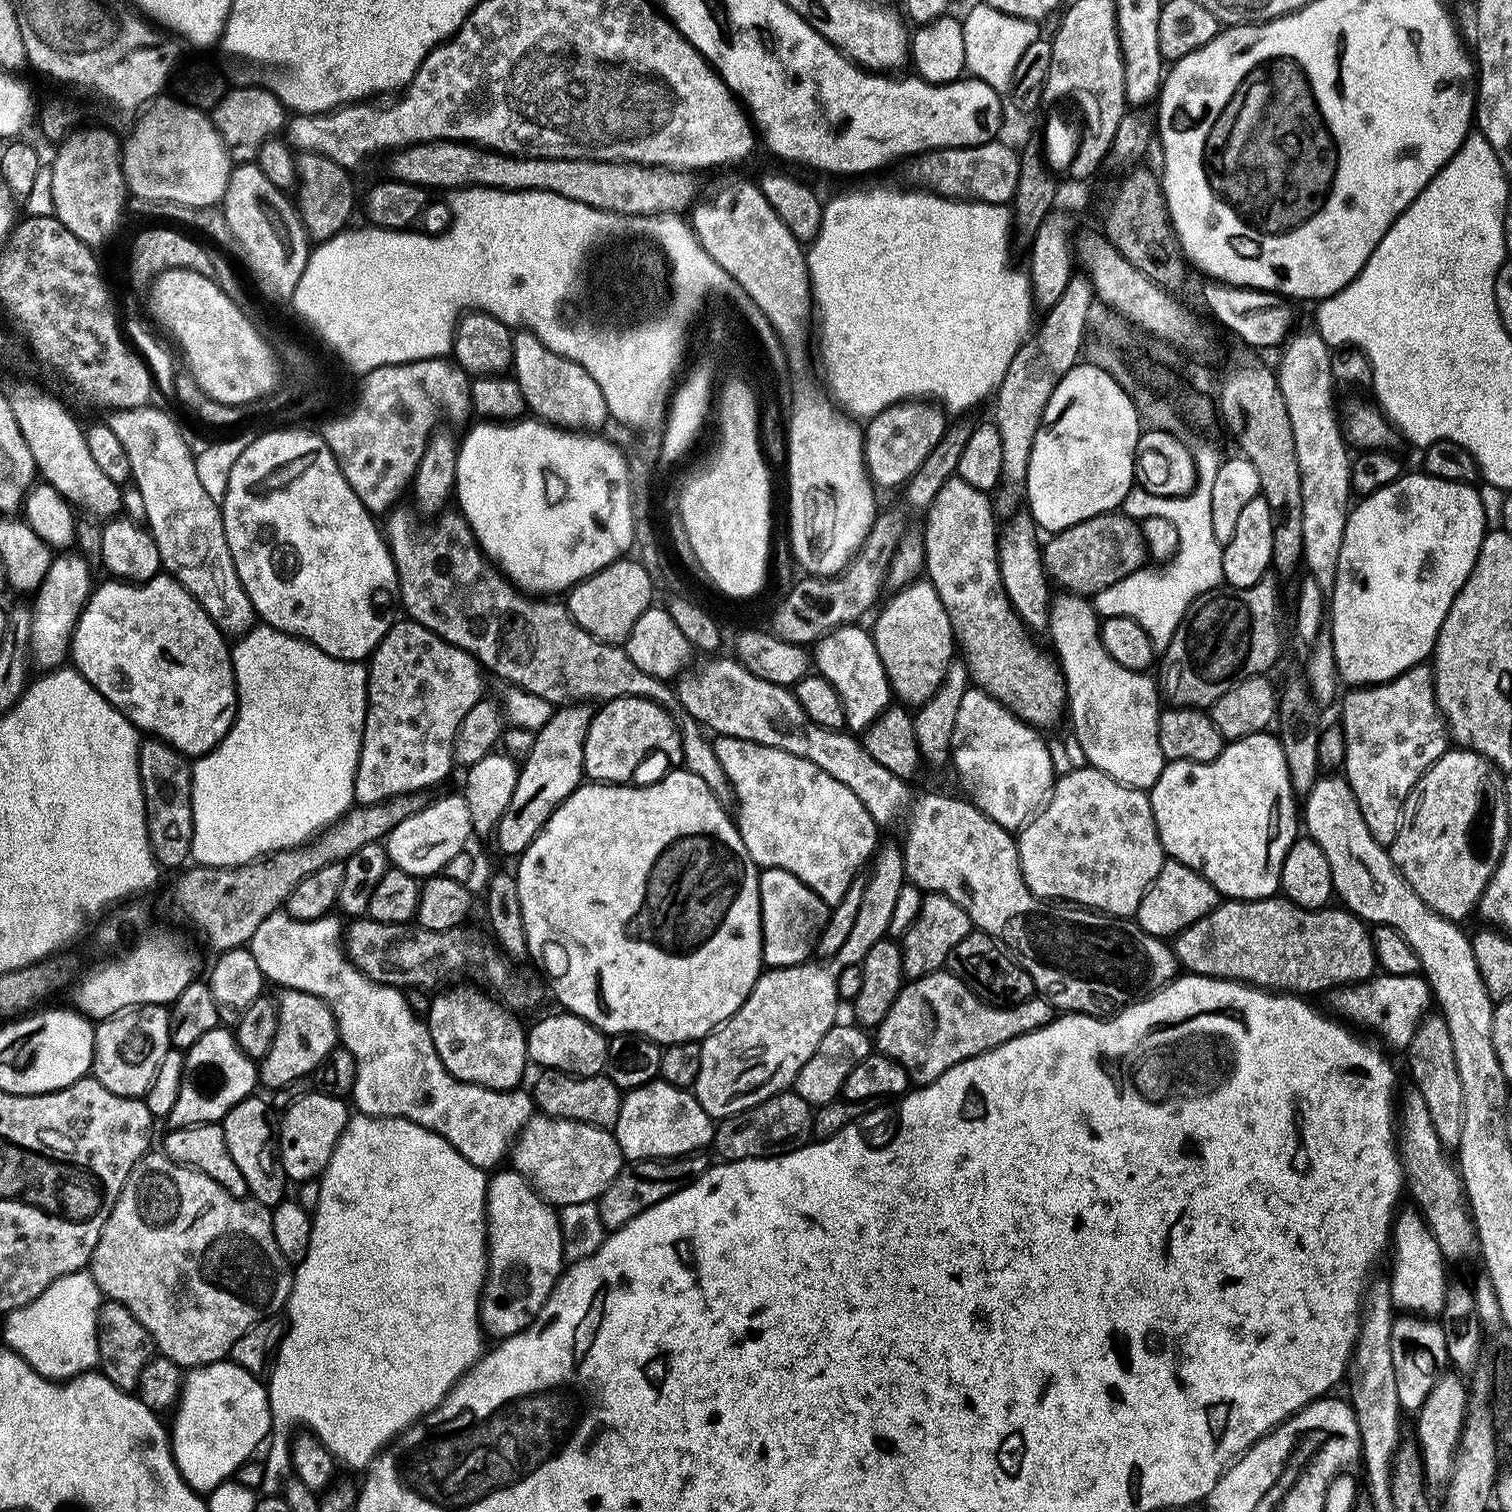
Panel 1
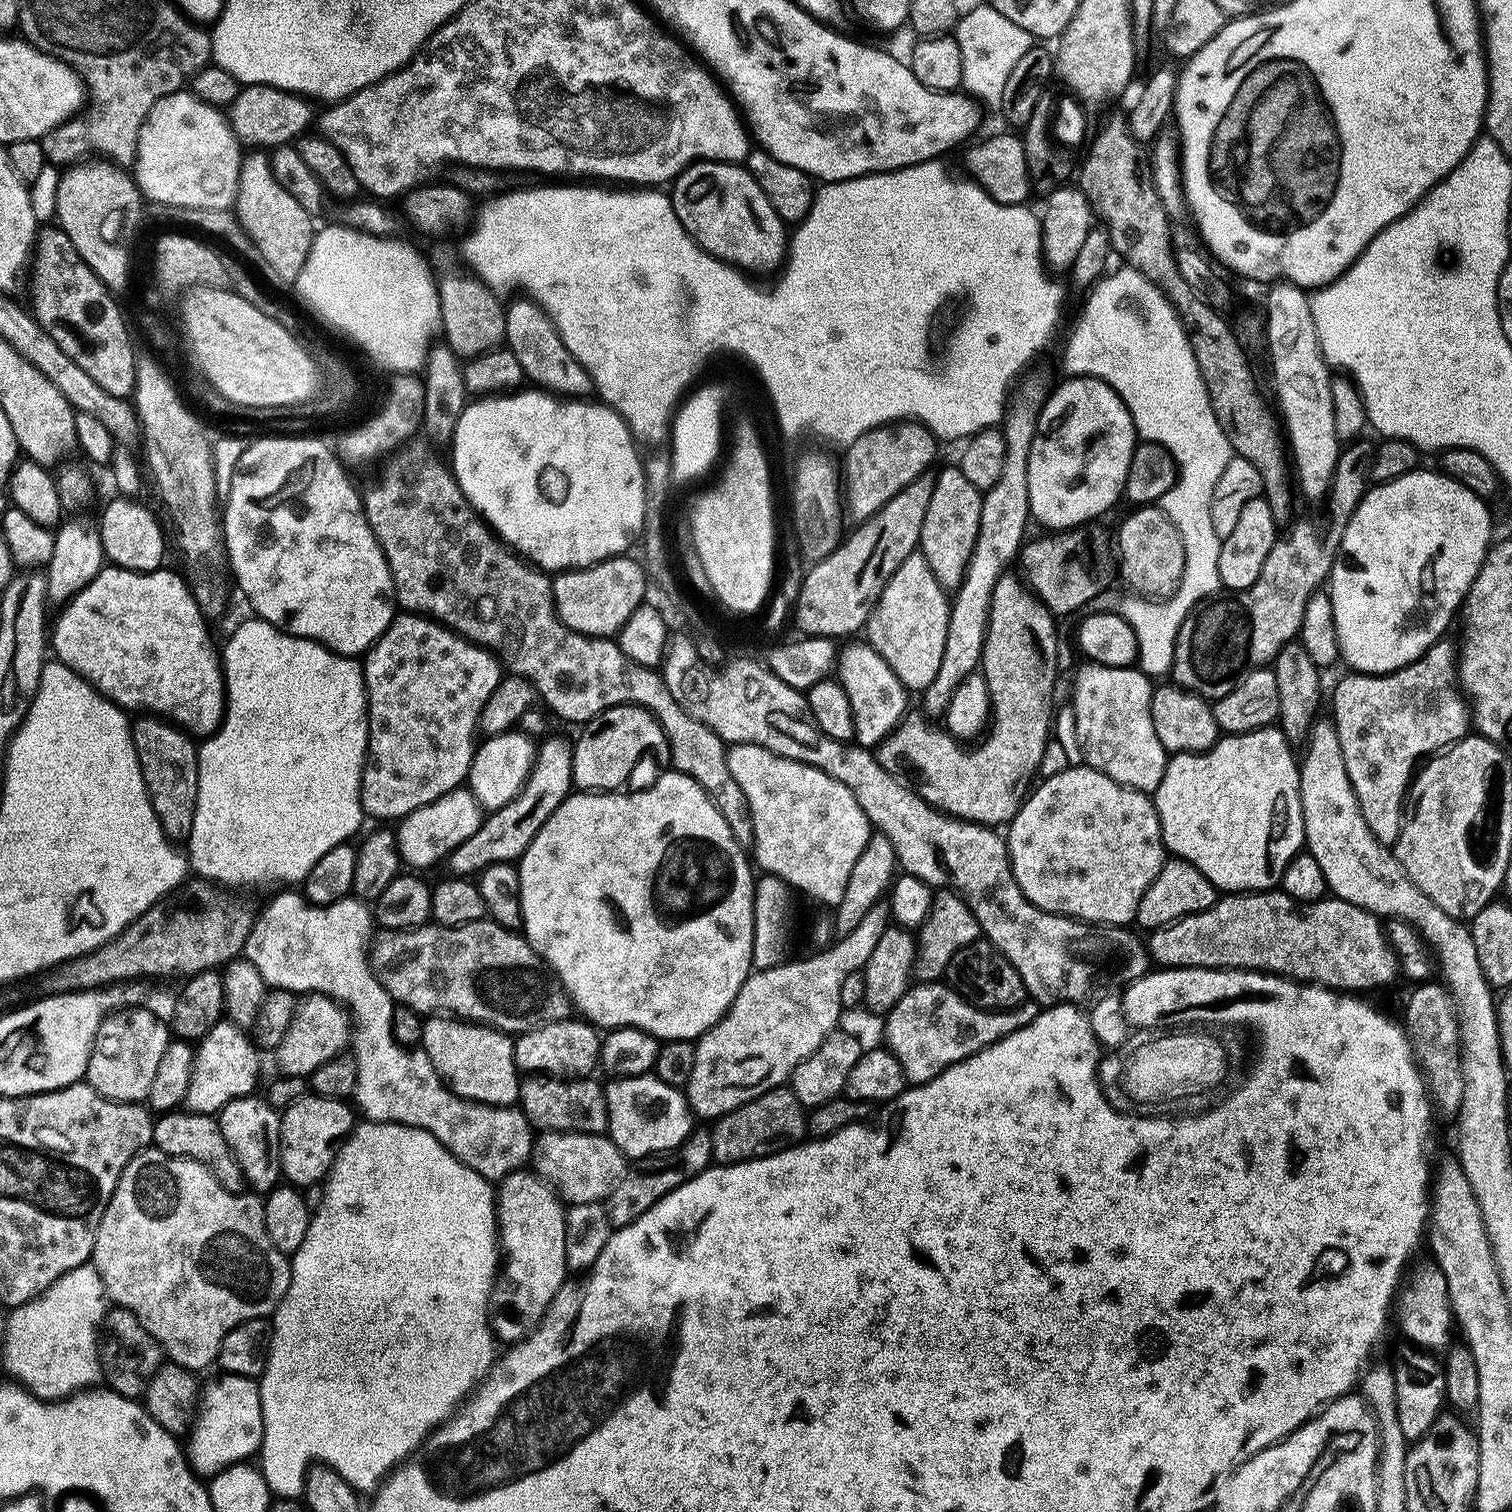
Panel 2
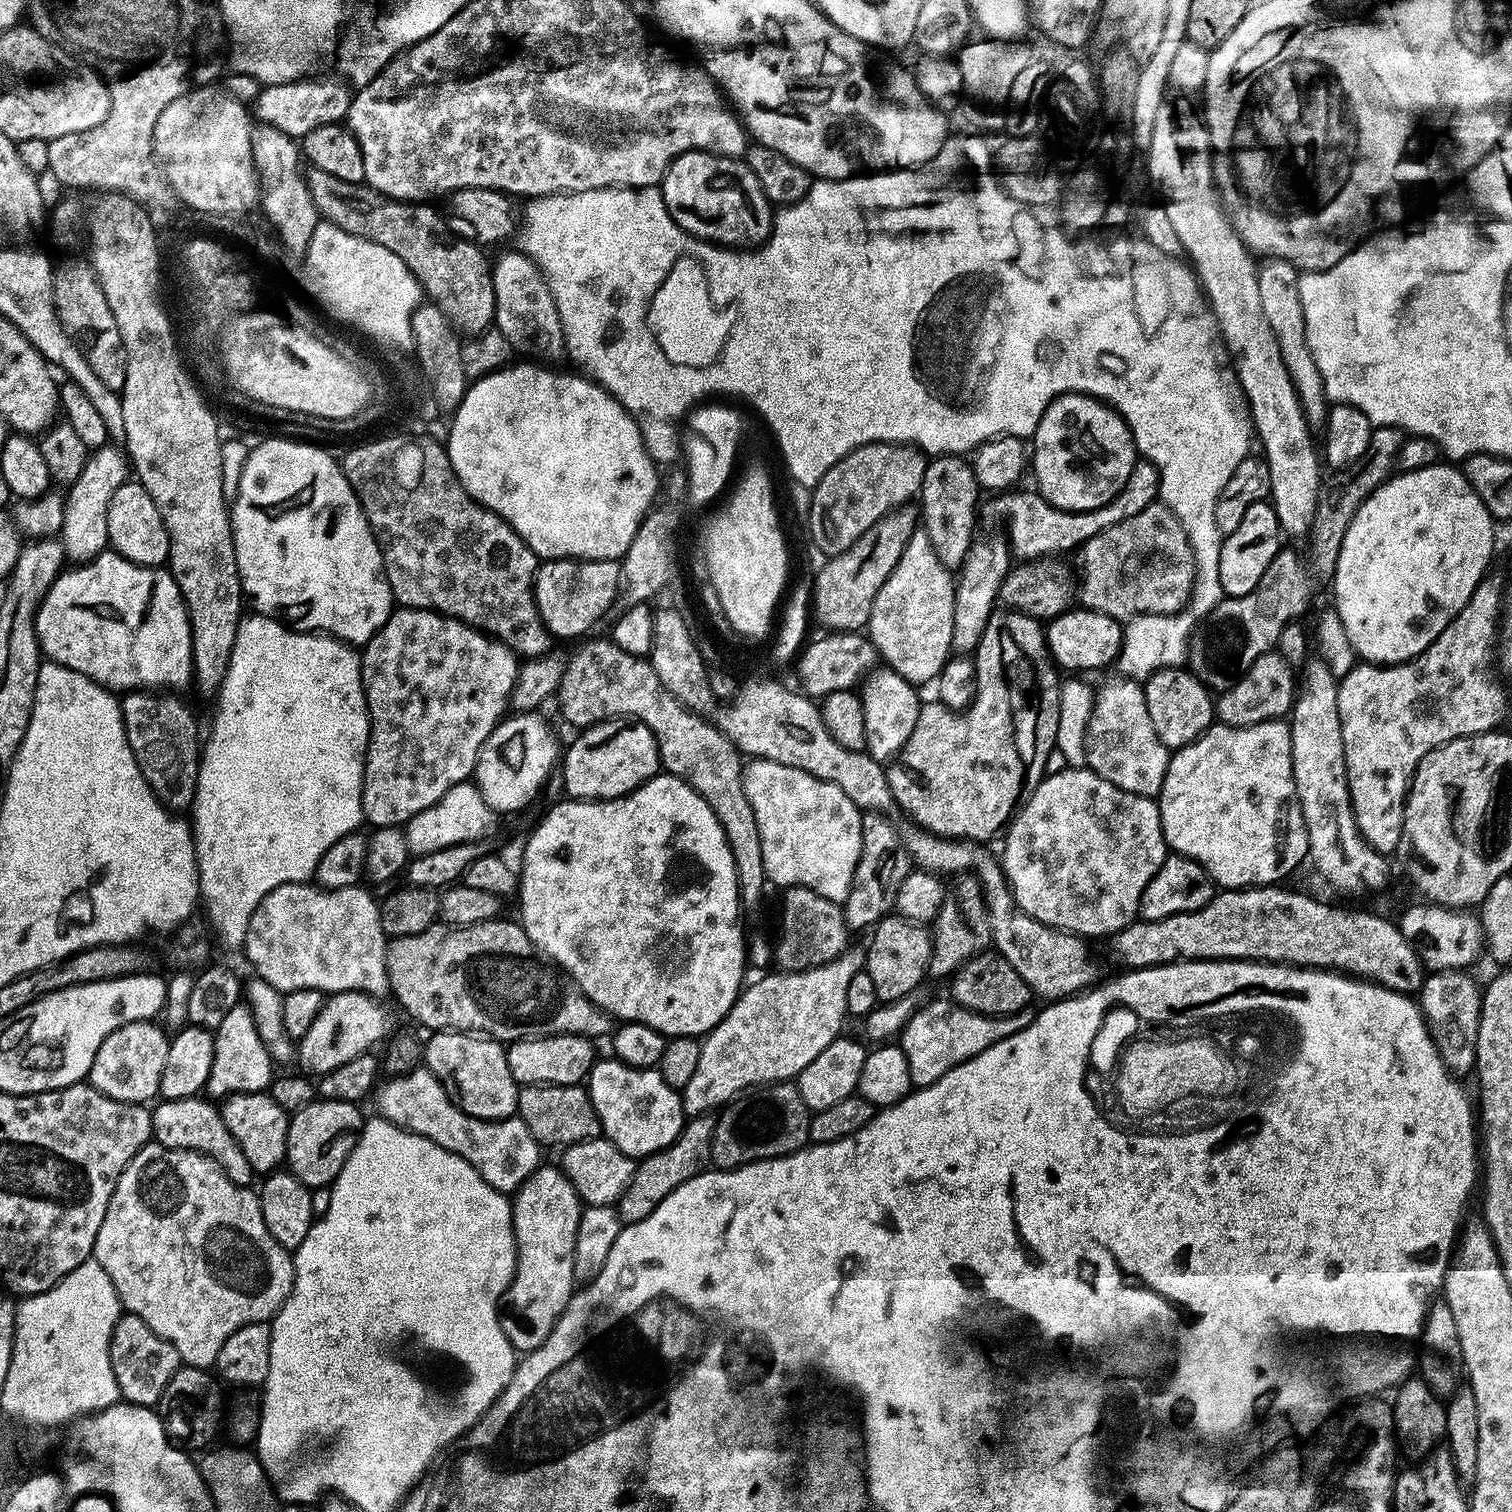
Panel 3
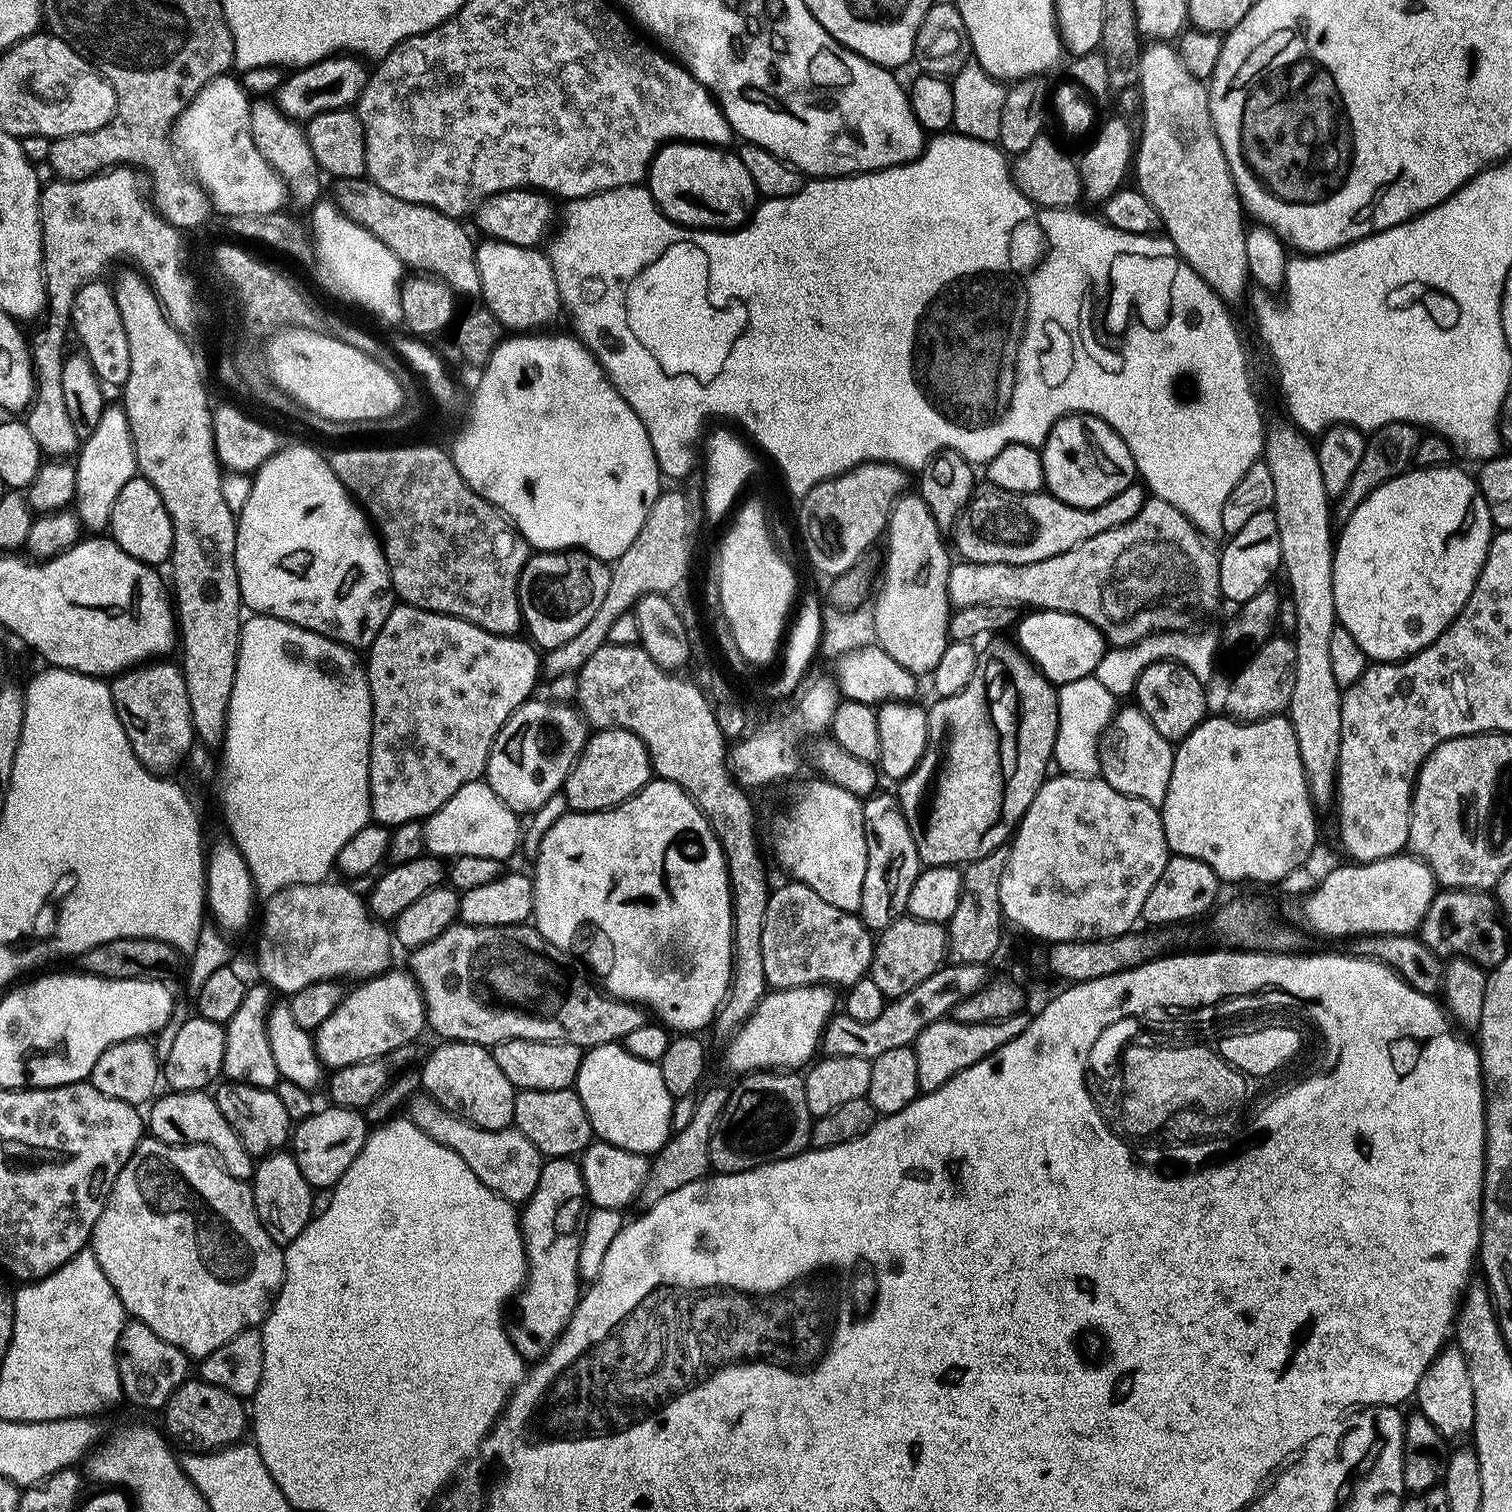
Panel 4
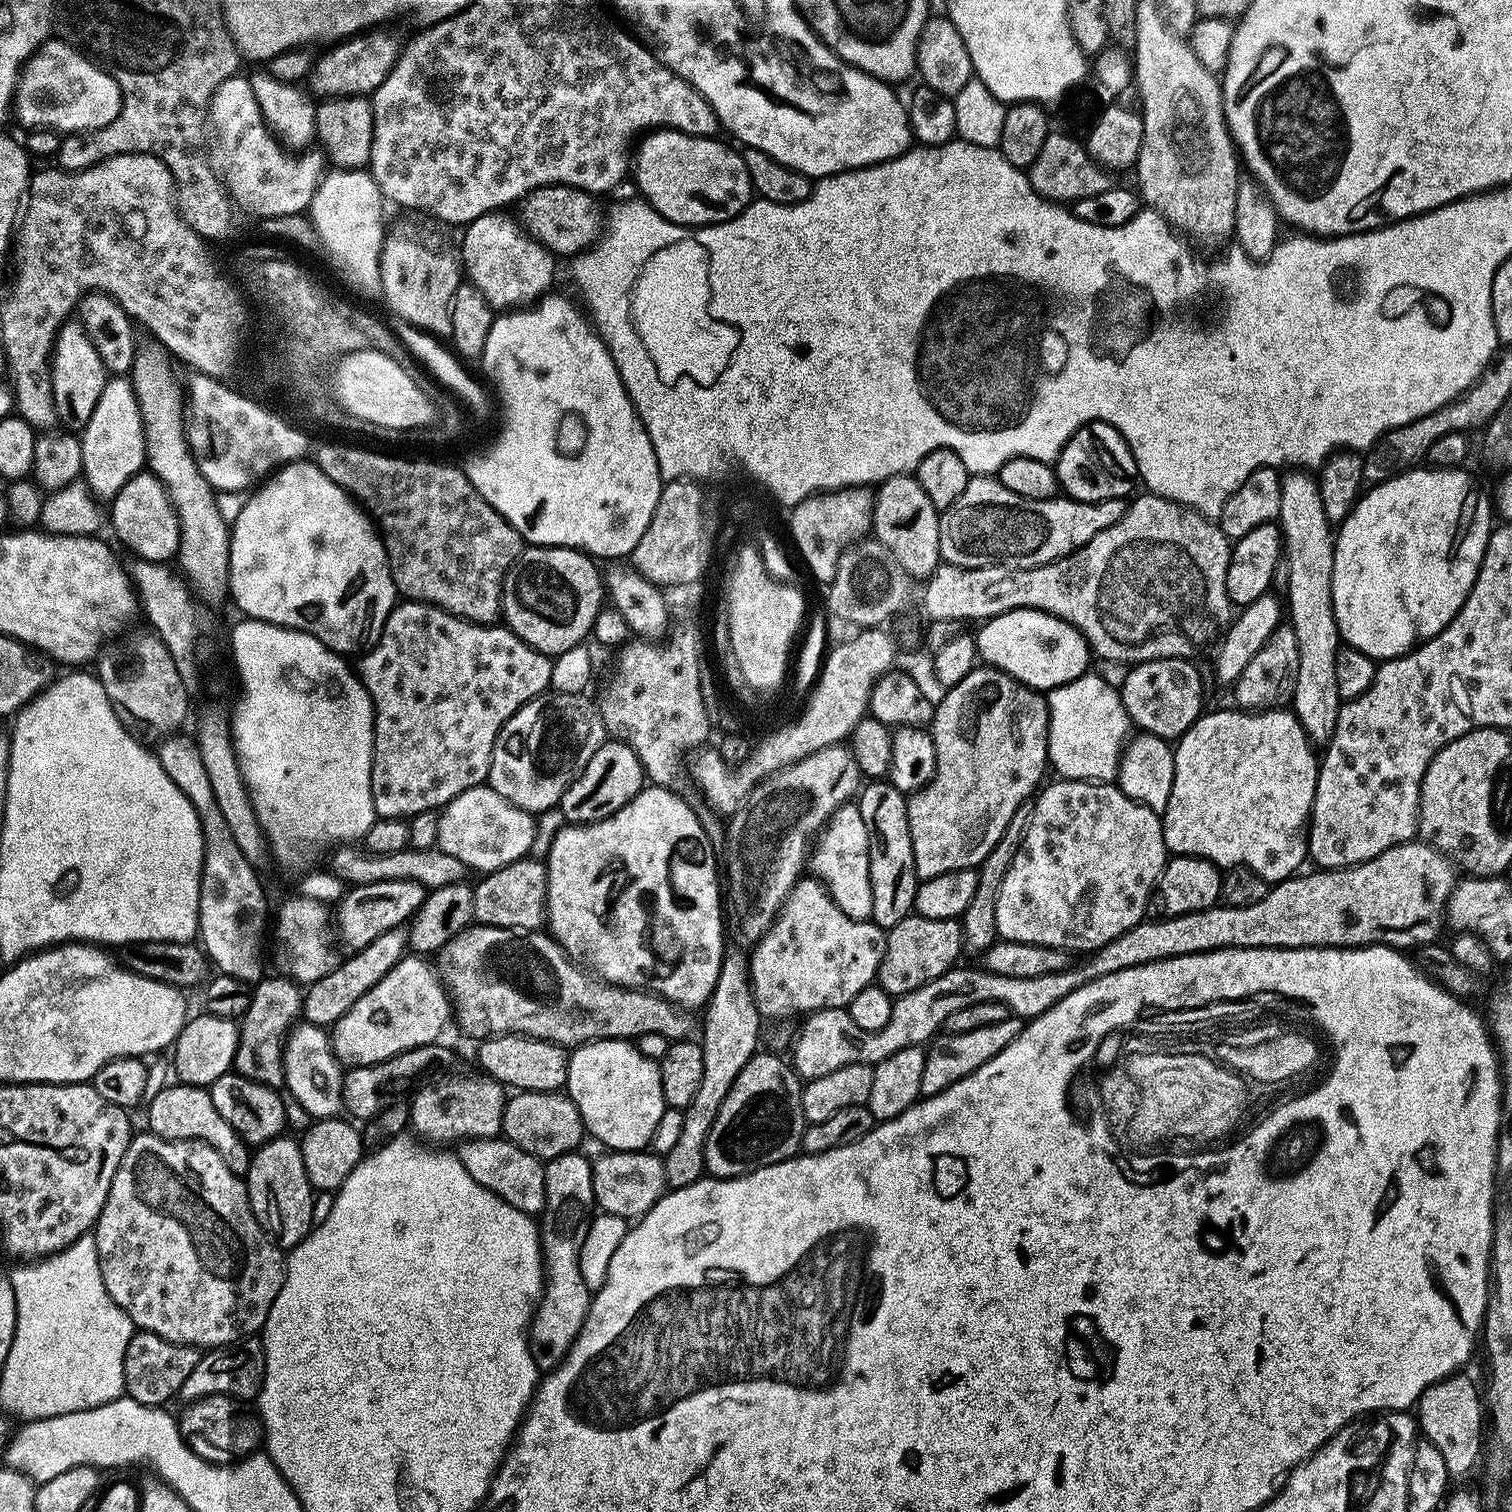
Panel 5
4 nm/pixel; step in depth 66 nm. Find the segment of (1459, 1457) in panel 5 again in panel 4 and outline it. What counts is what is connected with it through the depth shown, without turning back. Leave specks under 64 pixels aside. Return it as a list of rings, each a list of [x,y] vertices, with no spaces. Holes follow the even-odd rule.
[[[1445,1347],[1439,1360],[1422,1378],[1414,1400],[1420,1403],[1419,1411],[1443,1434],[1445,1441],[1453,1442],[1473,1435],[1476,1426],[1474,1382],[1470,1382],[1470,1366],[1459,1347]]]

